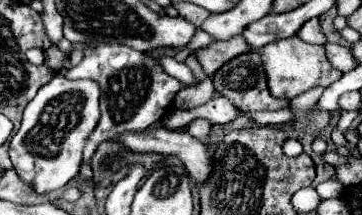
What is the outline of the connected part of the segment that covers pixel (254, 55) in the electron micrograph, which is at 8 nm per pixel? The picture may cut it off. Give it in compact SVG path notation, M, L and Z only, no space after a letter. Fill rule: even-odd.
M245 52L241 56L235 56L233 60L225 62L223 68L219 68L213 76L213 86L221 96L231 98L231 102L241 108L243 112L257 112L257 110L279 110L279 108L287 108L289 100L279 100L273 98L269 88L267 88L267 80L265 80L265 68L261 64L261 54L259 52Z

